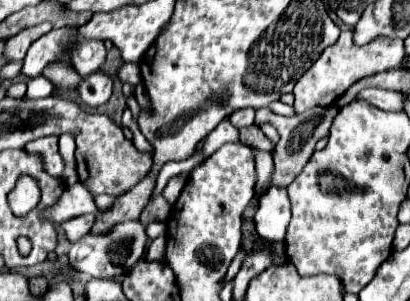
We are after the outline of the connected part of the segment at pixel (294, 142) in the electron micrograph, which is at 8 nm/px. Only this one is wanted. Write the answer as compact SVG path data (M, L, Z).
M333 103L329 107L313 107L309 111L303 111L301 115L295 115L295 117L283 117L283 115L277 115L273 113L271 109L263 107L263 109L257 109L257 117L255 121L263 123L263 121L269 121L275 125L275 129L279 131L281 135L281 141L279 145L275 147L273 151L273 159L275 159L275 175L273 175L273 181L271 185L279 185L279 187L285 187L289 185L297 173L301 173L301 169L305 167L305 163L309 161L309 157L313 155L315 151L315 143L321 139L321 137L327 137L329 135L329 129L331 129L331 123L335 119L335 115L339 113L339 105Z

